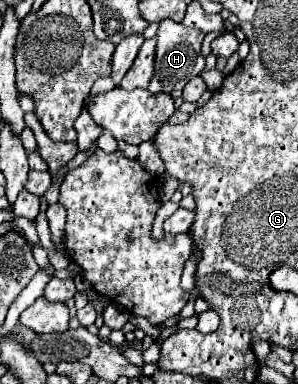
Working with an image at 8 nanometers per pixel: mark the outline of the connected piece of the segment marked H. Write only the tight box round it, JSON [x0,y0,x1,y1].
[148,20,204,94]

